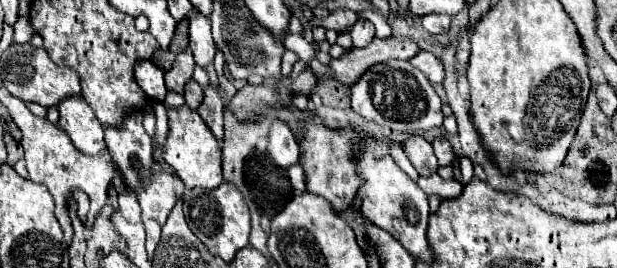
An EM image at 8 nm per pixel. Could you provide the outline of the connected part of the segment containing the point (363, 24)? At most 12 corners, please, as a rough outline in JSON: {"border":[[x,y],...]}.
{"border":[[359,19],[353,29],[353,47],[365,47],[375,37],[375,27]]}

